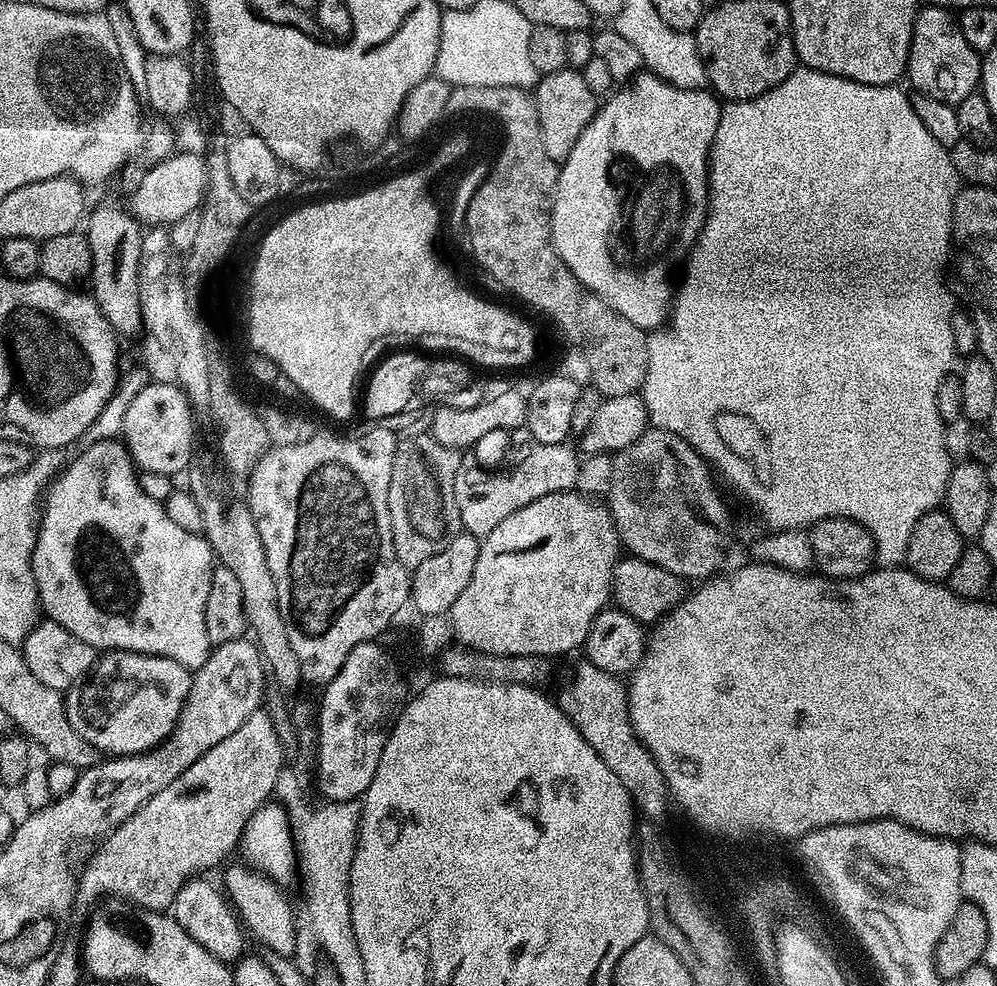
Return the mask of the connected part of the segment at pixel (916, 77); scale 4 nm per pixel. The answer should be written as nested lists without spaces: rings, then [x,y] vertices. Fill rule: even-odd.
[[[929,6],[917,11],[906,69],[906,80],[916,87],[917,93],[938,98],[938,102],[958,105],[962,98],[980,88],[981,67],[981,53],[966,42],[959,19],[949,9]]]

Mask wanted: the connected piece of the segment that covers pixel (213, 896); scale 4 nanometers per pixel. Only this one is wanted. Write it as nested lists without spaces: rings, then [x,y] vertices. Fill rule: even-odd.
[[[193,878],[187,880],[178,890],[176,901],[172,903],[170,909],[171,915],[176,917],[178,926],[198,942],[214,958],[225,962],[235,962],[245,955],[244,940],[246,941],[246,932],[242,927],[231,903],[226,899],[225,893],[219,887],[216,888],[208,878]]]

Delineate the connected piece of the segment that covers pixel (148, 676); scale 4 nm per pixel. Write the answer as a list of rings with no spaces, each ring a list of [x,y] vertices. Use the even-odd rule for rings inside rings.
[[[108,650],[97,659],[85,688],[67,693],[64,709],[70,726],[101,754],[112,758],[135,756],[151,752],[176,729],[192,678],[189,669],[170,658]]]

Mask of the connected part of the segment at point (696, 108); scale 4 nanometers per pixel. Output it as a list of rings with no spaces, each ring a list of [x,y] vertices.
[[[647,70],[637,72],[636,75],[621,88],[624,89],[622,89],[621,92],[619,92],[619,90],[613,91],[611,95],[597,107],[596,117],[586,126],[586,130],[582,130],[578,142],[574,142],[574,150],[570,150],[568,157],[559,165],[558,175],[556,177],[556,191],[552,193],[552,245],[556,247],[556,253],[560,255],[565,266],[572,271],[577,282],[587,289],[591,295],[602,298],[614,310],[618,310],[618,314],[622,314],[622,318],[630,318],[630,322],[634,322],[634,326],[645,330],[655,330],[661,327],[670,315],[670,309],[674,299],[674,276],[672,280],[672,271],[674,271],[675,268],[677,271],[678,265],[687,257],[688,249],[695,244],[696,239],[700,236],[704,220],[708,217],[708,190],[710,187],[708,183],[708,152],[712,149],[714,134],[718,130],[718,118],[720,117],[722,104],[711,91],[705,90],[704,88],[680,89],[678,86],[671,85],[670,82],[664,81],[662,78],[656,76],[655,73]]]

